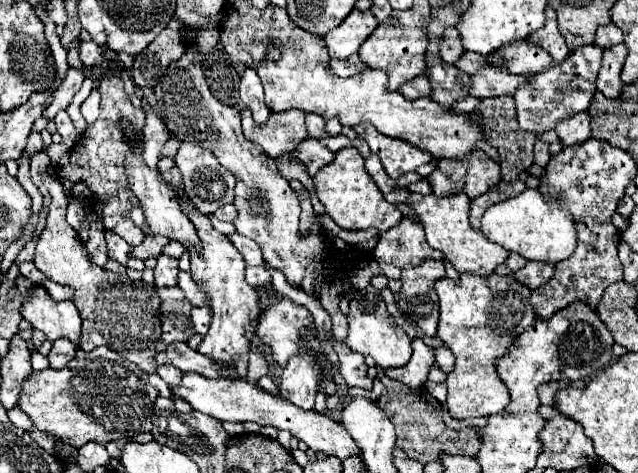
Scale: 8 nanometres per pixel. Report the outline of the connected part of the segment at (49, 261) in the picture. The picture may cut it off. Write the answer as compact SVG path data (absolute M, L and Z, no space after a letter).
M45 173L43 185L51 193L51 209L47 215L47 225L37 243L33 263L41 273L45 273L45 277L57 283L67 283L75 291L73 303L83 319L79 349L91 351L95 347L105 345L117 351L123 359L139 365L145 373L155 373L157 371L155 345L161 339L161 313L159 313L161 299L157 295L157 287L145 283L143 279L127 281L127 275L115 275L95 265L89 259L87 249L79 241L77 231L65 221L69 199L61 183Z

